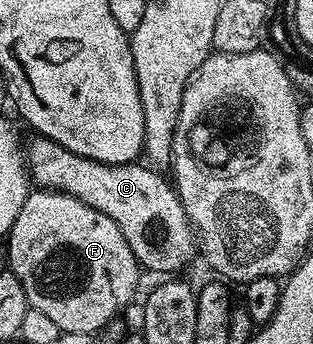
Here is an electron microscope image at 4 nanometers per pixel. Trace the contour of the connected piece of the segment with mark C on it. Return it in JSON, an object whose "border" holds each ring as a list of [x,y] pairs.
{"border":[[[32,137],[32,140],[27,140],[26,162],[31,182],[37,188],[61,191],[70,197],[78,197],[78,201],[98,209],[98,213],[106,213],[106,217],[110,217],[114,221],[114,225],[118,225],[118,229],[122,229],[122,237],[126,237],[134,257],[140,262],[140,266],[145,272],[180,271],[192,258],[197,258],[196,232],[193,231],[192,223],[186,217],[186,209],[178,197],[175,186],[167,178],[164,180],[160,176],[163,174],[159,170],[140,161],[122,165],[94,161],[90,157],[70,153],[70,149],[43,137]]]}

